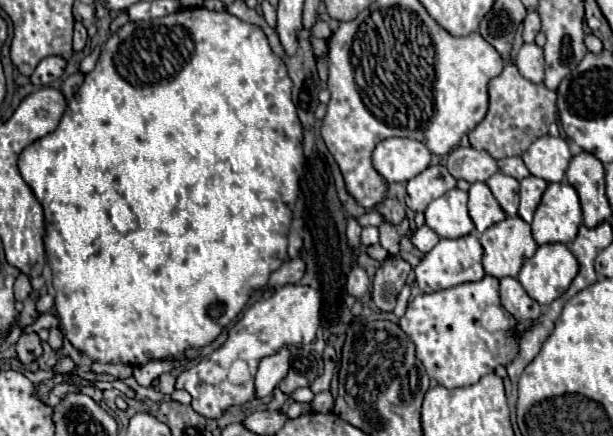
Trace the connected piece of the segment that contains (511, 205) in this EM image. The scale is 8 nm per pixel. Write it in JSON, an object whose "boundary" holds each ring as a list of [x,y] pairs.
{"boundary":[[[496,172],[488,182],[488,188],[492,190],[494,198],[502,206],[502,210],[508,216],[516,216],[518,210],[518,180],[512,176],[506,176],[502,172]]]}

